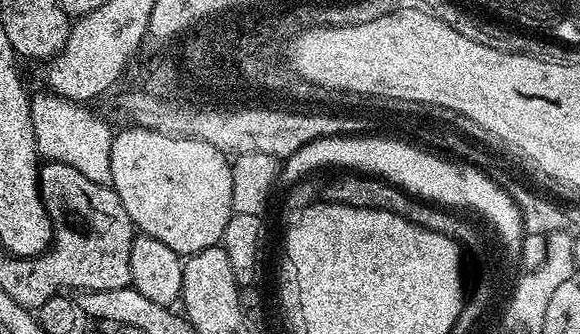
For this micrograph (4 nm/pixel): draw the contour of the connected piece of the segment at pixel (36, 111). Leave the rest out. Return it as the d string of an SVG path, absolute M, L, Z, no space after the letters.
M53 92L45 93L38 95L35 93L30 99L32 128L34 129L34 139L38 145L39 155L52 162L66 162L90 180L95 181L96 184L110 186L112 183L110 165L112 164L112 144L114 140L109 124L100 115L93 114L89 105L74 102L71 98L64 98L62 95Z

